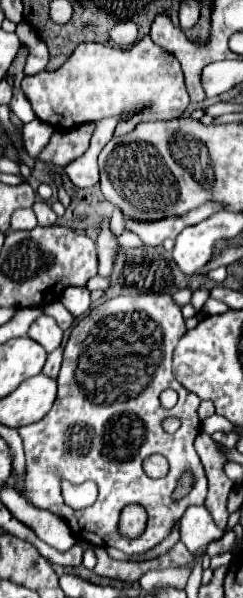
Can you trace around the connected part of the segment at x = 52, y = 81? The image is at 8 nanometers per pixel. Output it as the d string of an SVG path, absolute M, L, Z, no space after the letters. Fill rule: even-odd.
M149 35L129 49L81 43L57 71L41 71L25 77L21 89L35 115L45 123L49 123L49 117L55 117L53 125L57 129L71 129L73 125L95 119L131 113L129 119L119 121L117 135L129 133L141 121L175 119L189 105L179 61L163 51L163 47L155 45Z

